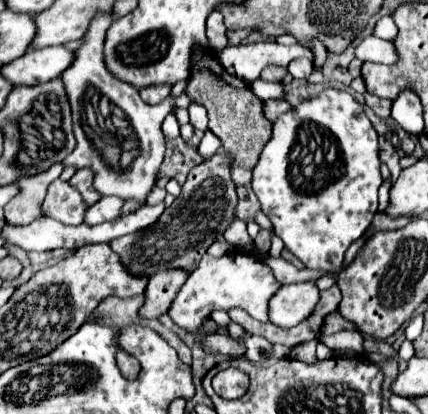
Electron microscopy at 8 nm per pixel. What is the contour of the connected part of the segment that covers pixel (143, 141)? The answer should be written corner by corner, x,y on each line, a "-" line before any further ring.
96,16
92,20
92,26
84,34
84,46
76,50
76,62
62,74
72,106
74,136
78,140
64,164
90,168
94,172
94,188
102,196
144,202
156,184
156,174
164,158
162,122
174,106
188,108
192,100
183,93
178,98
168,96
160,104
150,106
132,84
118,80
104,64
104,38
110,24
112,16

